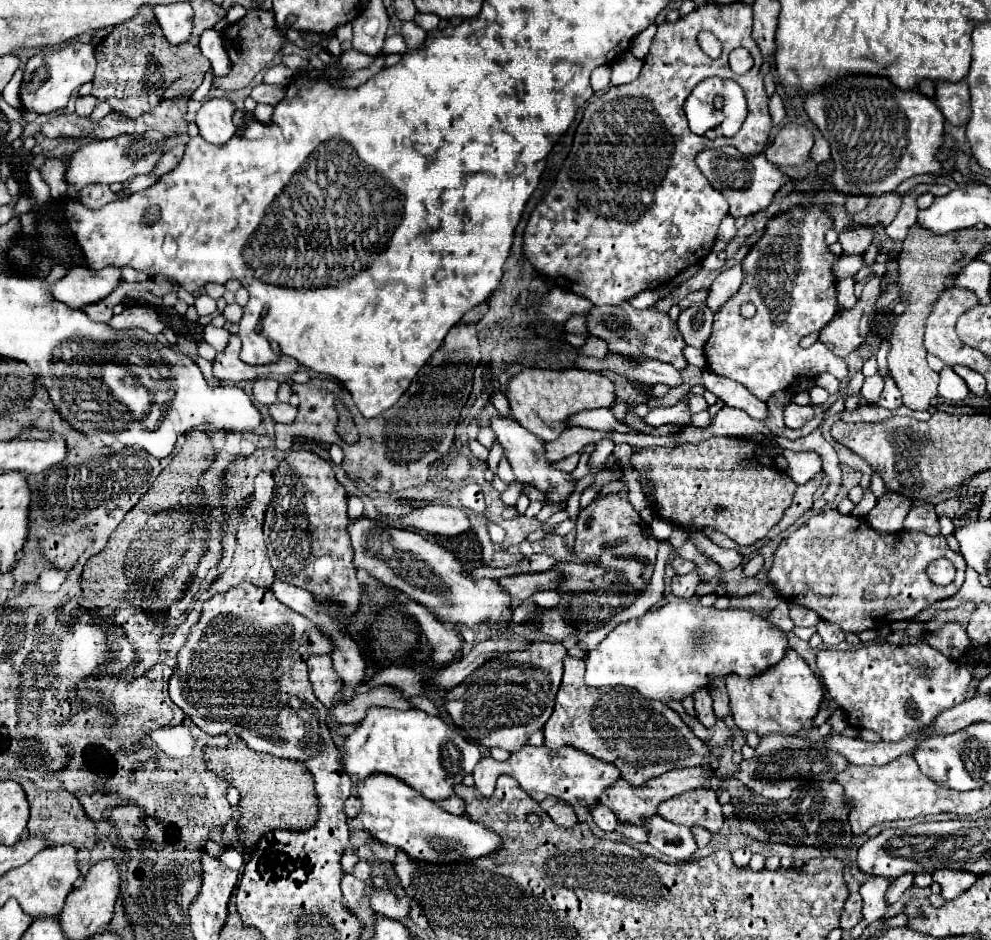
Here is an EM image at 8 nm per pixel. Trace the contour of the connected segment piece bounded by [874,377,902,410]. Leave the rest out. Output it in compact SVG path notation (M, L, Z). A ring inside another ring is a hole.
M891 377L883 378L884 388L878 402L874 406L880 406L889 410L897 409L902 405L901 393Z

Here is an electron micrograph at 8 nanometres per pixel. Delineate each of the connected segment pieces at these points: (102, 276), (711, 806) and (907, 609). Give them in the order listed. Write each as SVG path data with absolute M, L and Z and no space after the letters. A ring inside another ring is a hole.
M73 266L63 278L49 284L47 292L51 298L67 304L73 310L83 310L87 304L99 302L109 296L121 280L121 270L107 266L93 270L85 266Z
M697 788L669 798L657 806L657 814L673 824L699 824L709 832L719 832L723 826L721 804L711 788Z
M823 510L811 516L803 526L799 526L789 538L781 540L773 554L773 564L767 570L767 580L775 588L777 596L789 604L799 604L815 610L821 620L839 626L843 632L859 634L869 628L889 626L897 620L911 620L931 604L953 596L965 580L965 560L959 552L947 546L947 540L937 534L929 536L925 532L893 532L881 534L867 524L865 518L853 514L841 514L839 510ZM947 558L957 566L957 576L949 586L937 586L927 576L927 566L937 560Z

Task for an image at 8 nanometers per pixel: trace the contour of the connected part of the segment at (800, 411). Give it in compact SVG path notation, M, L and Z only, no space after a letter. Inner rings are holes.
M789 402L783 408L783 418L789 428L801 428L807 420L813 418L813 414L815 414L813 406L797 406L795 402Z

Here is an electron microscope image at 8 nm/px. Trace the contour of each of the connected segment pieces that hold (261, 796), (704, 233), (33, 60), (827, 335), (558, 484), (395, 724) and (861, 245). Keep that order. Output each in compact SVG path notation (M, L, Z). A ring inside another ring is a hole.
M239 740L227 748L209 748L207 746L205 764L211 770L221 770L221 766L227 766L227 772L229 770L233 772L233 774L225 774L223 778L239 790L239 794L241 794L239 806L249 806L249 816L283 818L281 824L296 832L308 830L309 826L313 826L317 822L319 812L317 812L317 796L313 790L313 776L309 774L309 770L305 770L303 762L255 752L243 740Z
M705 2L703 6L699 6L697 10L693 10L691 14L687 16L681 16L677 22L663 22L659 24L659 30L653 38L653 44L651 44L651 50L649 54L645 56L645 64L643 64L643 70L639 74L639 78L631 84L625 84L625 86L611 86L603 96L597 96L595 100L589 102L589 106L585 108L583 112L583 118L575 130L575 136L573 136L573 146L571 146L571 152L567 154L559 174L557 174L557 180L553 184L553 188L549 190L549 194L535 206L535 210L531 212L529 216L529 222L525 226L525 232L523 232L523 254L525 258L545 276L553 278L555 284L563 290L569 290L569 292L575 292L579 296L585 296L587 300L591 300L595 306L603 306L603 304L619 304L619 302L625 302L629 298L633 298L635 294L643 292L643 290L653 290L665 282L669 282L669 278L673 280L675 274L679 274L681 270L685 270L687 266L693 266L697 262L701 262L709 250L713 248L713 242L715 242L715 236L717 236L717 226L719 222L723 220L723 216L727 214L729 210L729 204L717 196L717 192L713 190L713 186L709 186L709 180L705 176L701 176L701 172L697 170L697 166L693 164L693 158L697 152L701 152L701 148L715 148L715 146L725 146L725 144L731 144L735 146L737 150L741 150L743 154L759 154L765 150L767 146L767 140L769 140L769 132L771 132L771 114L767 110L767 92L765 92L765 86L763 86L763 74L761 74L761 54L759 54L759 48L757 44L753 42L751 38L751 20L753 20L753 10L749 4L743 4L743 2L733 2L733 4L715 4L715 2ZM699 32L711 32L717 36L717 40L723 44L723 52L717 60L711 60L699 46L697 42L697 34ZM735 48L747 48L755 60L755 66L745 74L745 76L737 76L731 72L729 68L729 62L727 62L727 56L731 50ZM705 76L727 76L727 78L733 78L745 92L745 98L747 98L747 118L741 126L741 130L733 136L733 138L715 138L715 140L709 140L705 136L697 136L689 130L689 124L687 124L687 116L683 112L683 104L687 100L687 96L693 92L693 88L705 80Z
M69 42L61 48L41 48L35 56L29 58L25 64L23 84L21 84L21 104L25 106L25 112L55 112L63 110L69 102L69 96L73 90L77 90L81 84L91 82L95 74L95 46L89 42Z
M873 276L863 284L861 298L855 308L841 310L819 334L819 340L837 356L845 358L853 352L869 332L869 316L873 312L873 304L881 292L881 276Z
M493 416L491 428L497 434L499 444L503 446L509 464L513 466L515 480L519 480L523 484L533 484L539 490L549 490L551 494L547 496L547 500L551 500L551 502L559 502L559 500L569 498L569 494L575 488L575 480L569 474L551 468L551 462L545 460L545 456L543 456L543 440L539 440L535 434L529 434L529 430L525 430L517 420L507 418L507 416Z
M371 706L367 710L365 718L355 728L355 732L345 736L343 742L337 746L337 752L339 752L339 762L341 762L343 770L351 778L363 778L373 772L391 774L391 776L403 780L405 784L409 784L411 788L415 788L417 792L421 792L429 800L441 800L441 798L447 798L449 794L453 794L453 786L459 784L465 774L473 772L475 764L481 760L479 746L475 746L469 740L461 740L459 734L449 724L445 724L443 718L431 716L419 708L397 710L397 708Z
M857 224L853 228L845 228L843 232L839 232L839 242L843 246L845 256L863 254L871 244L871 240L873 240L873 228L867 224Z

